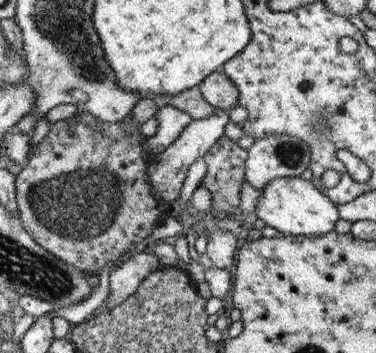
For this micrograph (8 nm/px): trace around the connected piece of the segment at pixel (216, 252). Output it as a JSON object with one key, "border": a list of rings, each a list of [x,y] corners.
{"border":[[[207,226],[208,242],[206,254],[212,260],[212,264],[216,268],[228,268],[232,263],[236,262],[238,240],[234,234],[218,230],[216,234],[212,231],[211,226]]]}

